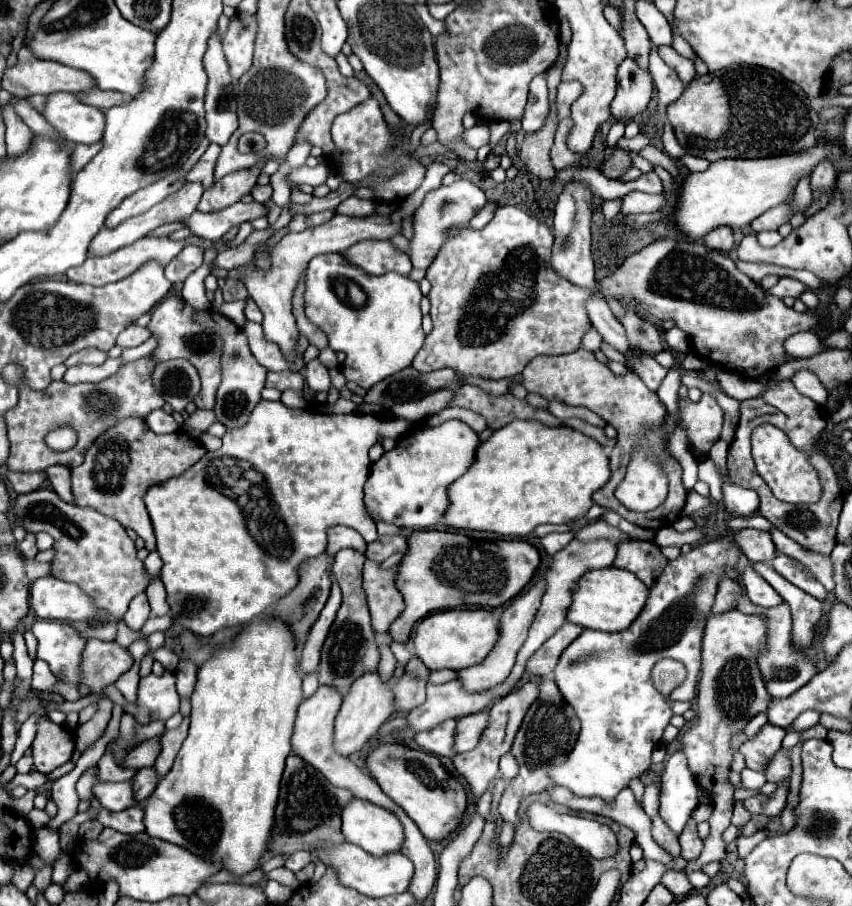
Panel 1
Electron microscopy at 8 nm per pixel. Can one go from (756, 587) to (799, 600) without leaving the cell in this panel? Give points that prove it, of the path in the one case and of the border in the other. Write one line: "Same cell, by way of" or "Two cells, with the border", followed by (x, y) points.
Two cells, with the border (751, 564), (751, 567), (777, 591), (784, 602)

